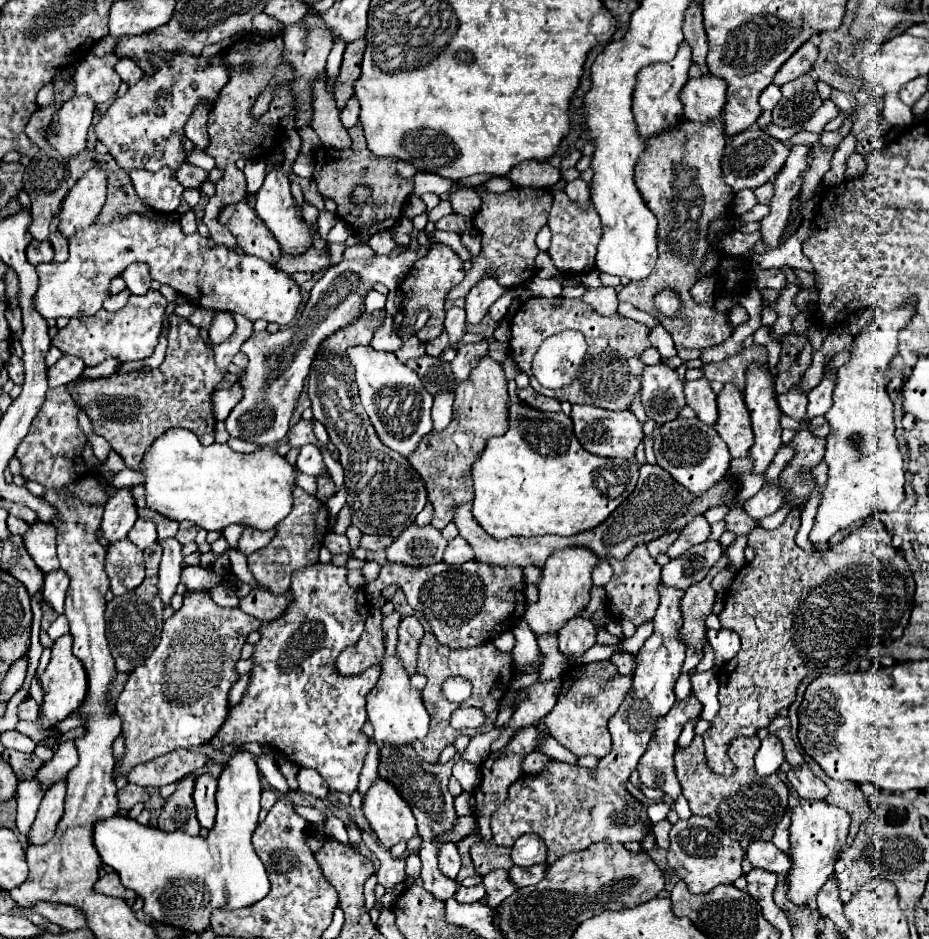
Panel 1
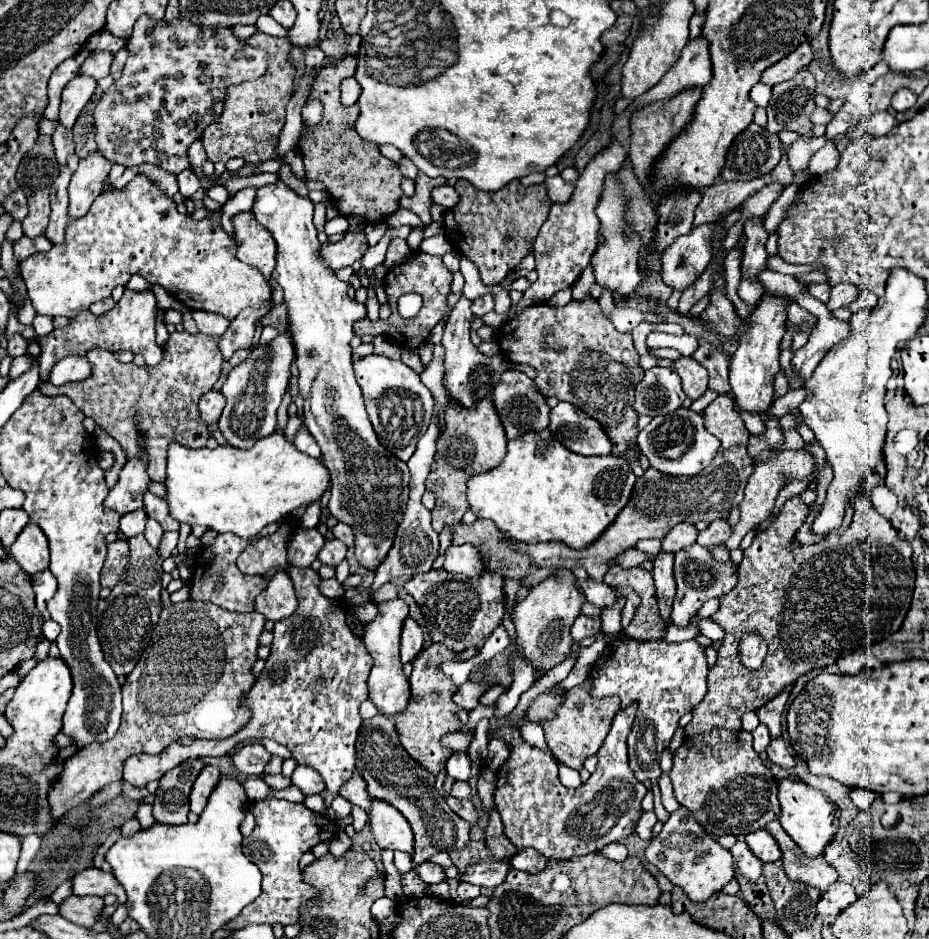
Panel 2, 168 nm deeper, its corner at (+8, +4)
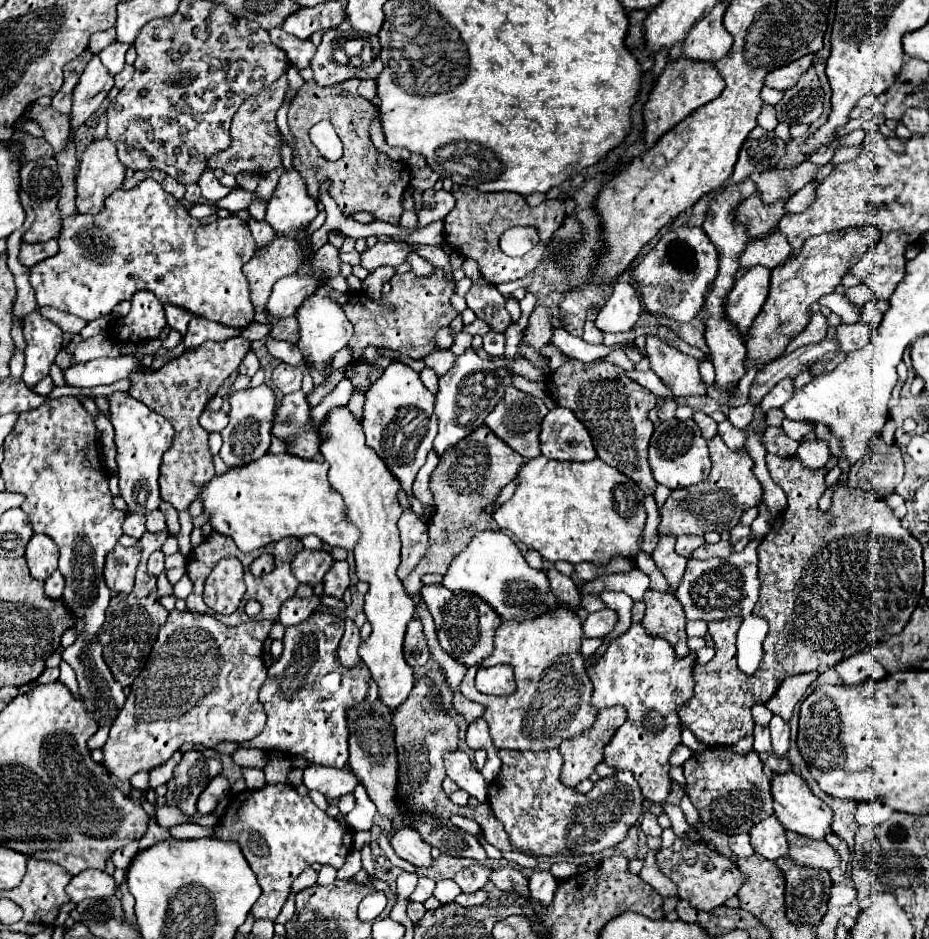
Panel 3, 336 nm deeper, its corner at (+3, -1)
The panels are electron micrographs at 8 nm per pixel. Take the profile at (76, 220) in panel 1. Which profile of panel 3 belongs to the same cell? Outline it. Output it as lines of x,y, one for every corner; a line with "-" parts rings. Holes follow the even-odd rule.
109,139
93,141
81,155
77,173
77,211
95,215
105,199
121,187
125,167
117,159
115,145

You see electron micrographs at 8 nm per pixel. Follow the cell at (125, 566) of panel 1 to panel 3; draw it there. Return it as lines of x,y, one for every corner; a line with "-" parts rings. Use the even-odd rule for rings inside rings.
119,543
105,559
105,583
111,591
129,593
135,583
135,569
141,559
141,549
135,547
121,547

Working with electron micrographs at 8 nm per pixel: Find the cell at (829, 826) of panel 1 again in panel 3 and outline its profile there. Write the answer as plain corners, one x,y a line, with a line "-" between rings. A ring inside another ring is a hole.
793,771
775,775
771,779
771,789
773,789
773,801
775,801
773,803
775,817
781,821
781,825
787,831
795,831
795,833
815,839
815,841
825,839
825,835
833,823
833,809
829,809
827,803
823,803
819,797
815,797
815,793
811,791
811,787
805,783
803,777
799,777

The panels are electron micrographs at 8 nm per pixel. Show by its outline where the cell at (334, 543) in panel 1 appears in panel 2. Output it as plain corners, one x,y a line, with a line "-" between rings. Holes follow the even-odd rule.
330,540
324,544
318,560
326,566
338,566
346,556
346,544
340,544
340,540

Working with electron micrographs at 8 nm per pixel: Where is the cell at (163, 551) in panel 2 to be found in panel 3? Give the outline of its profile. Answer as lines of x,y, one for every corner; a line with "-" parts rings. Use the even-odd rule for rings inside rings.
155,551
149,557
149,567
147,569
149,569
151,575
159,575
165,569
165,553
163,551

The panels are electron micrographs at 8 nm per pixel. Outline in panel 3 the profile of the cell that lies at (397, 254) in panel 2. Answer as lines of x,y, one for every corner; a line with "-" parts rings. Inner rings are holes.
409,253
409,257
405,261
411,265
411,271
415,275
431,275
435,271
435,267
431,263
427,263
425,259
419,259
417,253

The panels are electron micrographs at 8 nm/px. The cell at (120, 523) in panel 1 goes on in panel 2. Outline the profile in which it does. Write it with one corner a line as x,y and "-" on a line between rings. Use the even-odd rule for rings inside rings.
140,452
134,458
128,458
118,484
110,490
106,498
106,508
116,510
120,516
134,512
144,506
144,492
150,486
150,476
146,472
148,468
148,456
146,452

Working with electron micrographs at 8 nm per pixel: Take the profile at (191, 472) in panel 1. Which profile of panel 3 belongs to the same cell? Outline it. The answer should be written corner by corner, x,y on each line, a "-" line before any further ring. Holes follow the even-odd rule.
265,453
265,457
259,457
241,469
227,469
223,475
213,475
199,493
203,513
209,515
211,527
221,535
231,537
243,553
283,537
301,539
309,533
331,547
351,551
359,539
359,531
345,521
343,499
329,485
327,469
329,465
325,461
305,461
289,453

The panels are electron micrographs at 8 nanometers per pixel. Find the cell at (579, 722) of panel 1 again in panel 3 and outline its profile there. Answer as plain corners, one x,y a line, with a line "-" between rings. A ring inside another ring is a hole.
609,707
597,713
597,719
591,729
581,735
571,737
567,743
561,743
559,753
563,755
561,783
575,787
579,781
587,779
595,765
603,761
603,749
611,741
613,733
623,725
627,713
623,707

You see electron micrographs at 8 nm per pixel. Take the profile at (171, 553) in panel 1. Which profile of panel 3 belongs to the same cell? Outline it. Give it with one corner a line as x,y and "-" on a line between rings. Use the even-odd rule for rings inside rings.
159,509
147,515
147,531
149,533
161,533
165,529
167,529
165,527
165,517
163,517
163,513

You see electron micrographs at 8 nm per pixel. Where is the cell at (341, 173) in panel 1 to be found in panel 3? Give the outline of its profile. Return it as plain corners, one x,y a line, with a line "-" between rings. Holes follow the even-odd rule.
347,79
329,87
319,87
314,80
310,80
297,91
289,107
289,129
295,135
293,165
301,173
301,177
305,177
311,197
317,199
319,183
329,179
329,193
347,217
357,211
369,211
375,219
397,225
403,213
401,197
411,181
411,175
405,163
391,161
387,155
379,153
373,147
369,127
377,117
377,107
357,93
357,85
359,79
-
323,119
329,119
333,123
343,143
343,157
337,161
327,161
325,157
321,157
321,153
309,139
309,129

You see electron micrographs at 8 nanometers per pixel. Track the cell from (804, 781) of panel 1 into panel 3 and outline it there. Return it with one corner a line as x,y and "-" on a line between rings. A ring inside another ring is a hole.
773,717
769,723
771,739
773,739
773,753
777,757
785,757
789,751
789,725
781,717

